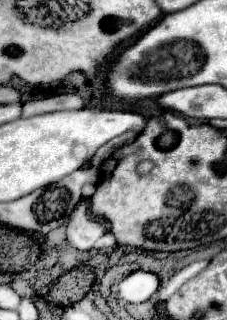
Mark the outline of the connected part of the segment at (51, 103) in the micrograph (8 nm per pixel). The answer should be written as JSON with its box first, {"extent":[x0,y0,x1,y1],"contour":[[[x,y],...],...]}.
{"extent":[22,93,84,117],"contour":[[[74,93],[54,95],[54,97],[24,103],[22,105],[22,117],[32,117],[38,113],[52,113],[52,111],[70,111],[70,109],[80,109],[82,105],[84,105],[84,101]]]}

